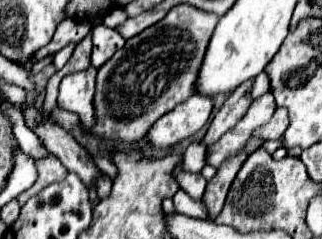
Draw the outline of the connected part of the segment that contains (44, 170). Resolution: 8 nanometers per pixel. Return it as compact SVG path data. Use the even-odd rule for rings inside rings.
M49 154L45 160L37 160L35 166L37 166L39 178L37 178L37 182L35 182L27 192L23 192L23 194L17 198L21 204L25 204L31 194L39 194L39 192L41 192L45 186L49 186L51 182L59 182L59 180L63 180L63 178L67 176L65 166L63 166L53 154Z

